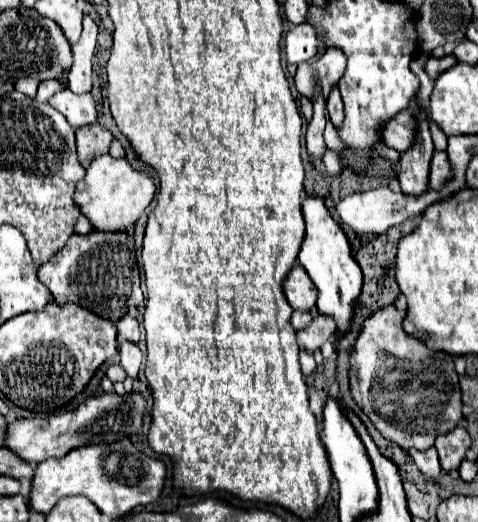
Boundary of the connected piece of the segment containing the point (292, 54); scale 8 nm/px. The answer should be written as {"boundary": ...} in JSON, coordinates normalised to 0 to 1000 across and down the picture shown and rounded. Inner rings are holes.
{"boundary":[[[642,42],[613,50],[596,69],[596,107],[600,119],[609,123],[630,123],[646,115],[651,107],[663,103],[663,92],[667,92],[667,77]]]}

